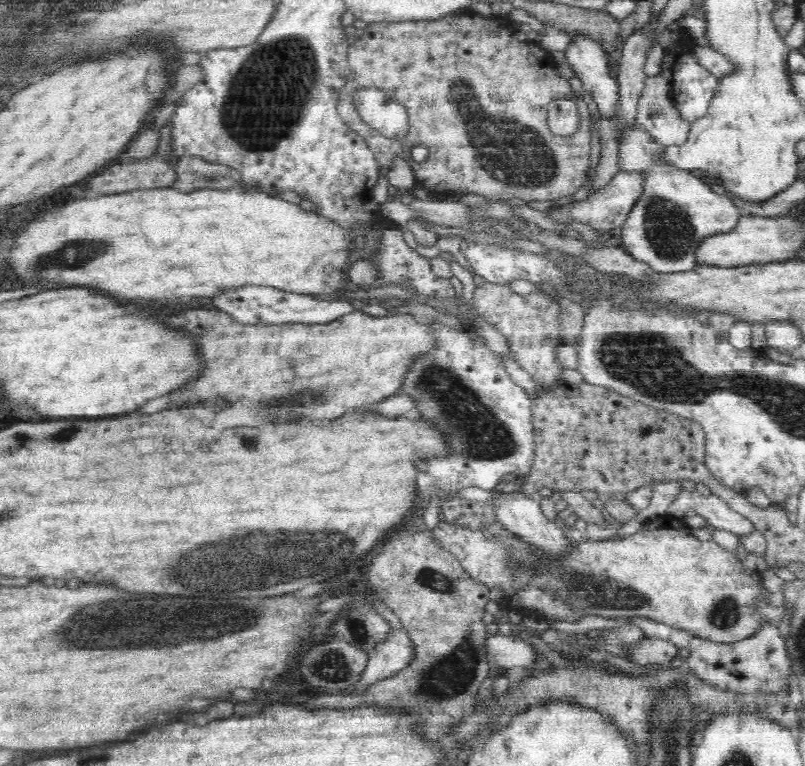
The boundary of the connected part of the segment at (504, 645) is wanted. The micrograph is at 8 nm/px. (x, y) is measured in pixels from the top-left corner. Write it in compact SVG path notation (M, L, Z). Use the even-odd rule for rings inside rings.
M515 633L509 636L498 634L489 639L489 655L494 656L496 663L502 668L534 668L538 654L533 644Z

